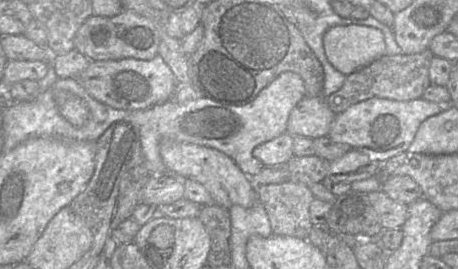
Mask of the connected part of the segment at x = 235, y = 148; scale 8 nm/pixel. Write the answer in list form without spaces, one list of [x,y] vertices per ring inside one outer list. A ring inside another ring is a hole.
[[[287,71],[263,88],[253,101],[244,105],[227,105],[208,98],[198,98],[179,104],[170,99],[145,110],[131,112],[136,112],[141,148],[150,174],[181,178],[184,184],[184,199],[200,206],[207,206],[215,203],[202,184],[167,170],[160,155],[161,143],[171,140],[214,148],[232,158],[248,178],[253,177],[265,167],[253,156],[253,150],[287,132],[292,109],[305,97],[302,78],[294,72]]]

